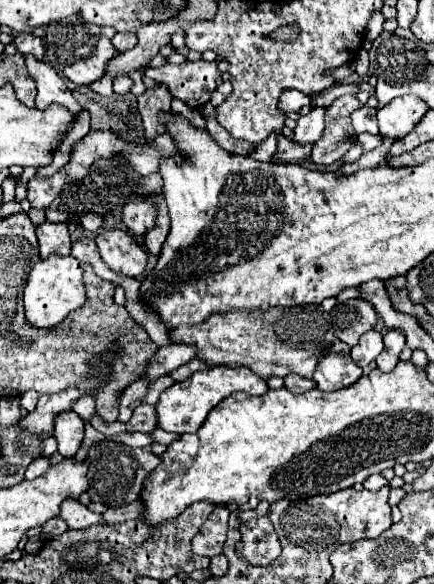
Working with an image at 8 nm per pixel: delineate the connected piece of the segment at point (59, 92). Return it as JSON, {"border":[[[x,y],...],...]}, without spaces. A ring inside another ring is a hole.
{"border":[[[26,56],[26,66],[38,86],[36,108],[46,110],[50,104],[60,104],[68,112],[72,112],[72,116],[78,116],[82,112],[82,106],[76,102],[68,86],[64,86],[64,80],[56,74],[56,70],[48,62],[40,62],[36,58]]]}

